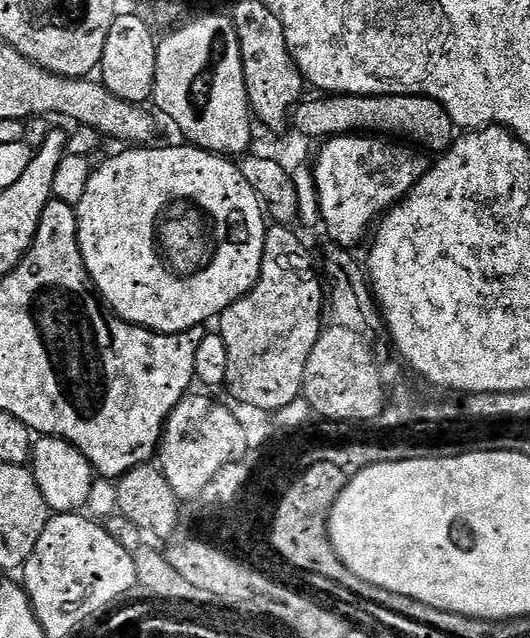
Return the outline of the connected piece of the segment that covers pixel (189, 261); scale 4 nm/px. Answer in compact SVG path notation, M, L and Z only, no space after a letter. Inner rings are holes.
M183 144L184 146L156 146L153 150L146 150L150 148L124 148L121 154L116 154L113 158L108 158L100 167L93 169L89 176L88 183L82 198L79 203L74 206L76 217L79 221L78 240L80 241L80 252L84 257L84 263L88 269L88 275L92 278L92 285L98 291L99 297L110 307L112 305L111 313L117 318L123 318L126 322L133 322L136 326L144 326L147 330L156 330L160 334L181 334L195 326L204 326L208 321L219 319L226 308L230 308L230 304L234 304L242 296L246 296L252 290L252 286L258 280L260 275L260 268L262 266L262 256L264 255L264 241L268 235L269 223L266 221L265 208L262 205L260 198L255 194L254 189L243 179L242 172L239 165L235 161L229 160L227 157L212 154L209 150L201 150L199 146L191 144Z

